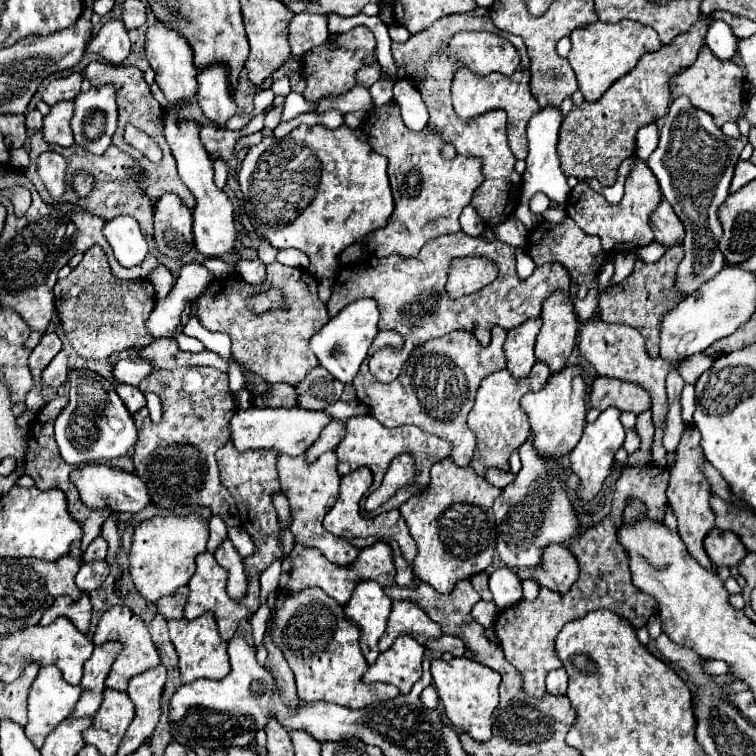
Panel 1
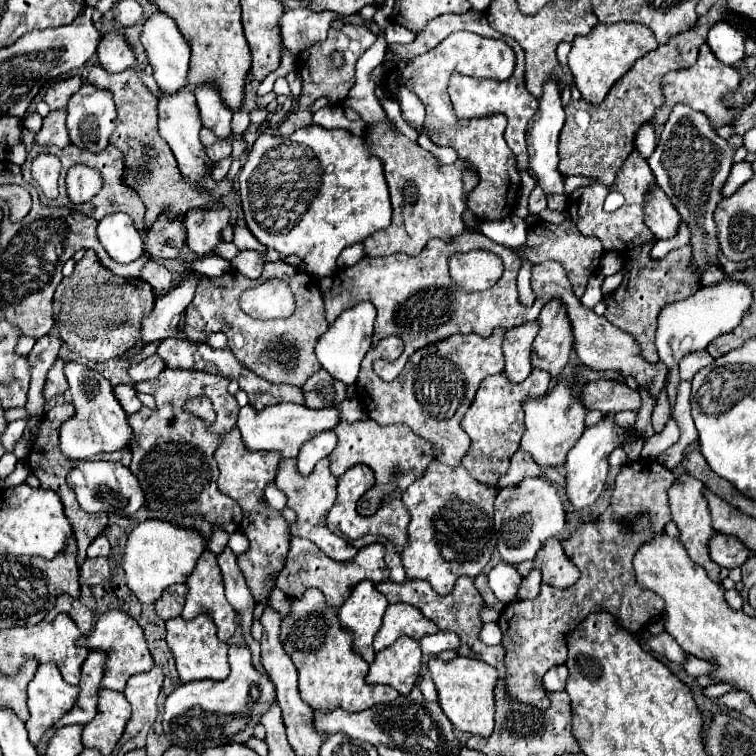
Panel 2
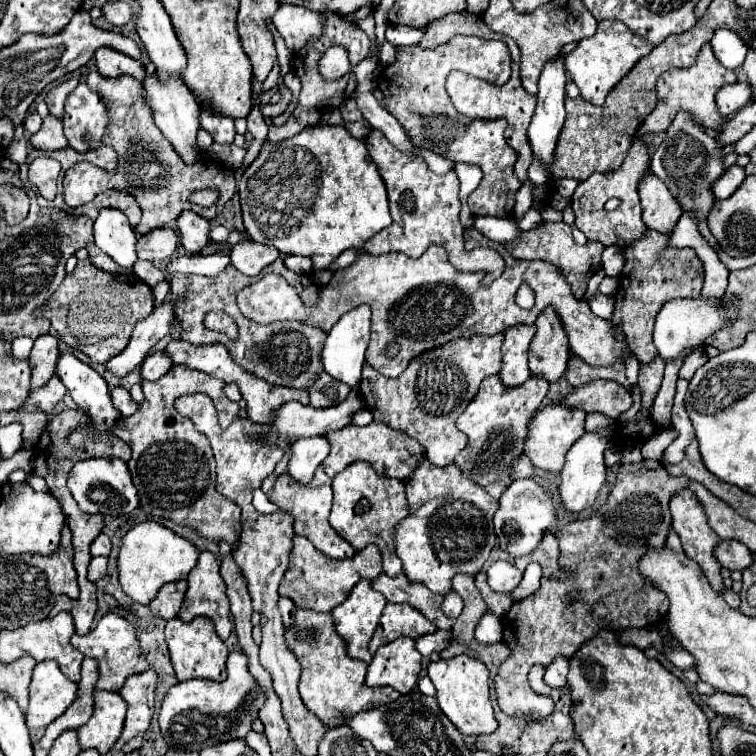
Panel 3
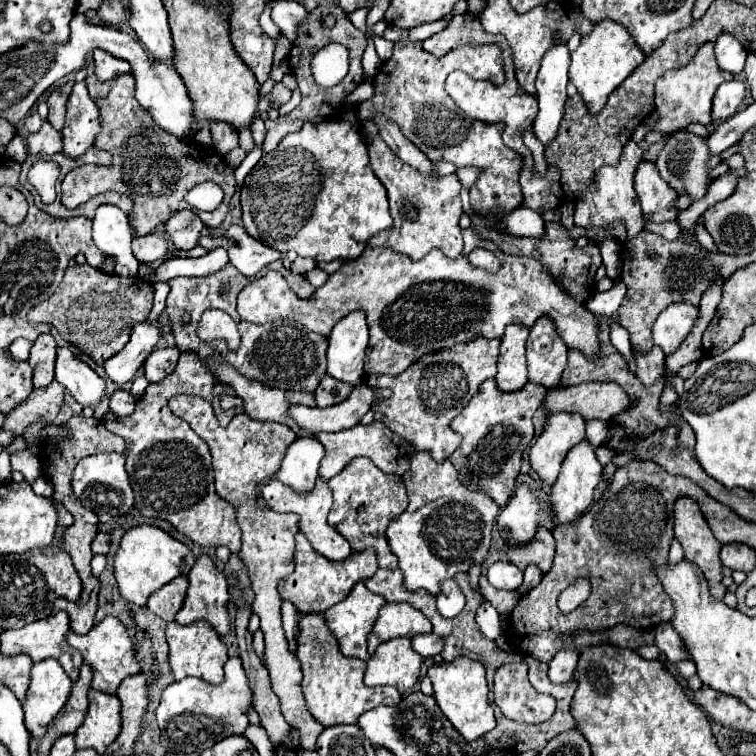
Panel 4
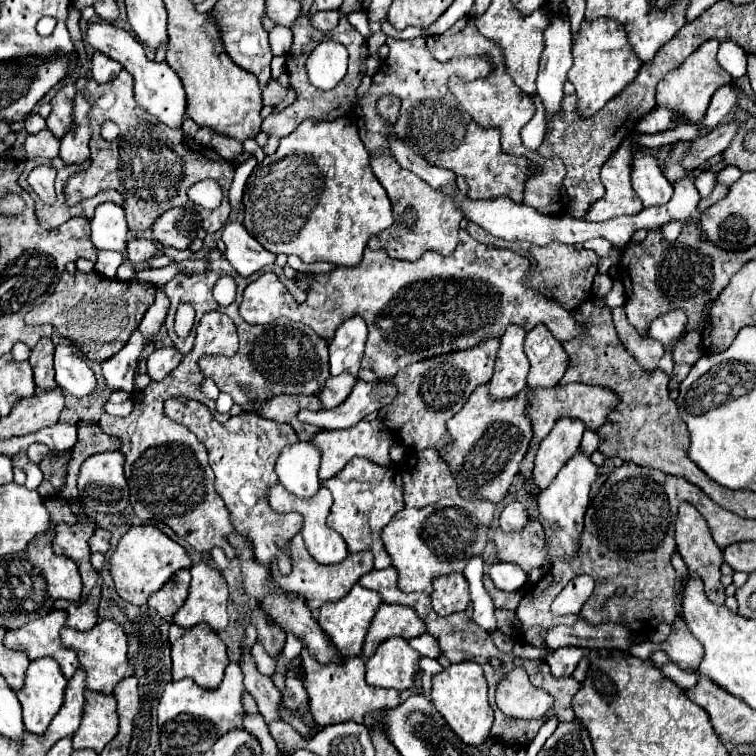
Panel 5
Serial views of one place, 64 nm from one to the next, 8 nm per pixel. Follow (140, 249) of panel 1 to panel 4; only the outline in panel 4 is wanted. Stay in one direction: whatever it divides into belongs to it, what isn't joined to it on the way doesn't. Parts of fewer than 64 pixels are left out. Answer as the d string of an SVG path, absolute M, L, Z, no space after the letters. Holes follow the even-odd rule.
M106 204L96 210L92 238L104 254L116 258L114 272L118 276L136 276L138 260L132 254L134 234L128 224L128 216L120 212L120 208Z

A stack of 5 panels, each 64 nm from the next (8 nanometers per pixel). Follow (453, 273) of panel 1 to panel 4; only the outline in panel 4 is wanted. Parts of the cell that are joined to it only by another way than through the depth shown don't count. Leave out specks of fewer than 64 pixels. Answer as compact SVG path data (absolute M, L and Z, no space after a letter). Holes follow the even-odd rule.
M372 136L368 142L368 154L370 154L370 166L374 174L380 178L380 182L388 190L390 200L390 214L394 218L394 224L376 236L368 240L368 246L378 248L386 246L390 250L402 252L412 260L422 258L433 248L440 248L446 252L448 258L458 258L464 250L462 234L460 234L460 214L462 214L462 200L460 190L462 184L458 182L456 174L450 176L424 176L416 168L410 168L404 164L390 148L380 140L380 136ZM478 248L478 250L472 250L468 254L468 262L476 268L483 268L488 272L498 272L500 268L500 260L496 258L496 254L492 254L490 250L484 250L484 248Z

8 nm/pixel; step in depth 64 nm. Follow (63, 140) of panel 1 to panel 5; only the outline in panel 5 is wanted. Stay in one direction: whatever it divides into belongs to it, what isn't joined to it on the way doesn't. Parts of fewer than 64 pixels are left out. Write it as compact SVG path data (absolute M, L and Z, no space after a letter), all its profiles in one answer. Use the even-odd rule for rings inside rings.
M44 128L26 138L24 150L28 158L56 158L60 152L60 140L48 128Z

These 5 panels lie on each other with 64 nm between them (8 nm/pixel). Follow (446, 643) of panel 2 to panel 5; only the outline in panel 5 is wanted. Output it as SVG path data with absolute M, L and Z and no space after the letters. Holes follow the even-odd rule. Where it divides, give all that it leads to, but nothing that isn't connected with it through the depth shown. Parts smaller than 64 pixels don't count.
M422 634L422 636L416 636L412 640L408 640L408 644L420 652L422 656L428 656L428 658L438 658L440 656L440 646L438 646L438 640L432 638L430 634Z

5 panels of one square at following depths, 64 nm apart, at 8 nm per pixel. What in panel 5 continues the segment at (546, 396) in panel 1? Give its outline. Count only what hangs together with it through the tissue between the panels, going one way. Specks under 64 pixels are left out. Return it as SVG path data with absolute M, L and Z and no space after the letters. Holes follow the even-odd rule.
M558 418L550 434L540 442L534 458L534 480L538 488L548 488L566 460L578 452L584 434L584 422L578 418Z

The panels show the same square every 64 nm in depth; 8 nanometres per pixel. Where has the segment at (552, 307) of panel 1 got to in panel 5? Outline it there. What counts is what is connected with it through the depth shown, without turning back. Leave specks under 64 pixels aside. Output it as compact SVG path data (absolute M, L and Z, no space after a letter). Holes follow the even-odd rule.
M538 324L534 330L526 334L524 350L530 360L528 386L532 388L556 386L568 366L568 354L564 352L562 342L558 342L544 324Z

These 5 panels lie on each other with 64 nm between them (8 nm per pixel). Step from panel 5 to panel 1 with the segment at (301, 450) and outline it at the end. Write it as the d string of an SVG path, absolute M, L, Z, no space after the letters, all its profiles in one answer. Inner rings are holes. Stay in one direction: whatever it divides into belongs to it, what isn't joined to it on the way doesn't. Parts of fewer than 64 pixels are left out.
M330 420L328 426L322 428L320 438L308 448L308 452L306 452L308 460L316 460L326 450L336 448L344 436L346 436L346 424L342 420Z

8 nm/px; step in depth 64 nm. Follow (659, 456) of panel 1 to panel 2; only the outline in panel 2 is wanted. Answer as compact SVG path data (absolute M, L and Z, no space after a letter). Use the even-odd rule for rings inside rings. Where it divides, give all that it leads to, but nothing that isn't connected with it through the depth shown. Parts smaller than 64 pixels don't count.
M660 396L658 406L654 406L654 412L652 412L652 426L654 426L655 432L662 432L664 424L668 422L668 416L670 416L668 396Z

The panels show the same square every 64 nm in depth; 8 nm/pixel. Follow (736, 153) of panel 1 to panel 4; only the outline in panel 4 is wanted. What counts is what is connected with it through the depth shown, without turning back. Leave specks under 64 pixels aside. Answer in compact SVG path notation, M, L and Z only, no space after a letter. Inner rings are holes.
M682 128L682 130L676 130L666 136L664 148L658 152L658 158L654 164L660 172L660 176L666 180L666 184L672 190L676 190L678 194L682 192L682 194L690 196L692 202L696 202L696 200L704 198L706 190L708 190L708 180L710 180L710 172L712 172L712 168L708 164L710 158L712 158L712 154L706 144L706 138L696 136L696 134Z

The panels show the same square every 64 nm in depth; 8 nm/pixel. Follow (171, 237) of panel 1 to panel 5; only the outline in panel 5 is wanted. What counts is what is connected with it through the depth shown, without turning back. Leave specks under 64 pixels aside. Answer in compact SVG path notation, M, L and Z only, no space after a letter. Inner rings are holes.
M134 238L128 242L128 258L134 264L142 264L152 260L162 252L162 246L156 240L144 240L144 238Z

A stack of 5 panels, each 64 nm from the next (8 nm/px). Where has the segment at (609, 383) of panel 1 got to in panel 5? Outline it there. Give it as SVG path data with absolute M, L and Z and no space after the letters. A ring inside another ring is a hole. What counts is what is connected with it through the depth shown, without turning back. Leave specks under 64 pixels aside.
M566 384L566 386L554 386L554 388L534 388L530 394L530 402L528 402L528 416L532 416L532 428L534 428L534 448L528 450L528 454L522 460L520 472L526 476L526 490L536 494L532 482L530 482L530 474L532 474L532 460L534 460L534 452L538 442L552 430L554 422L562 416L574 416L580 418L584 422L586 428L600 428L608 414L612 412L612 408L616 408L620 404L620 396L616 392L612 392L612 388L604 388L604 386L590 386L590 384Z

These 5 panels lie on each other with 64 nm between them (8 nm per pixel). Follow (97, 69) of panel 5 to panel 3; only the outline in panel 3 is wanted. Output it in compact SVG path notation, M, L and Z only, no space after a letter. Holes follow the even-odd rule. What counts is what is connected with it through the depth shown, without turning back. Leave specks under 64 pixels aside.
M102 46L94 54L96 58L96 68L104 76L120 76L120 74L130 74L139 81L144 80L144 68L138 60L132 60L130 56L124 56L124 52L116 52L114 48Z

